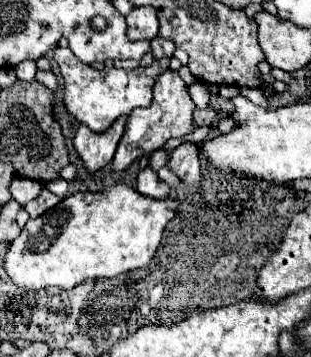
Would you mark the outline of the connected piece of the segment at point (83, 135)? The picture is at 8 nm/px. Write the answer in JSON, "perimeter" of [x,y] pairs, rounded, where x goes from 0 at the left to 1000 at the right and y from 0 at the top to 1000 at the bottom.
{"perimeter":[[[408,325],[376,331],[376,342],[363,342],[363,353],[338,364],[338,375],[299,375],[280,353],[254,353],[235,409],[267,443],[273,471],[286,482],[312,482],[363,448],[389,375],[402,364],[402,342],[408,342]]]}

